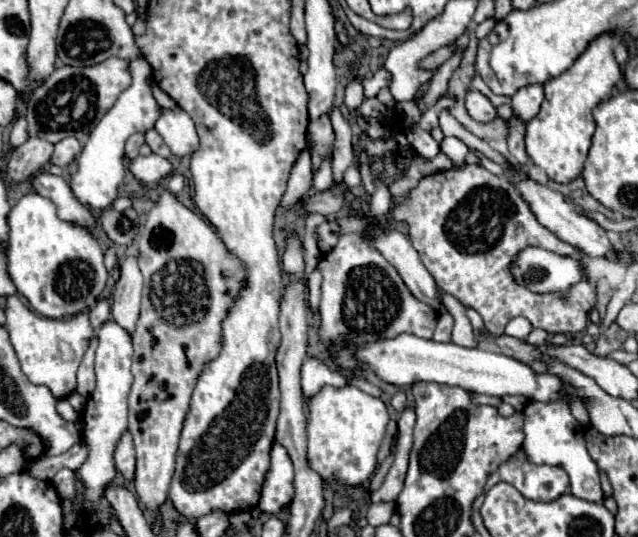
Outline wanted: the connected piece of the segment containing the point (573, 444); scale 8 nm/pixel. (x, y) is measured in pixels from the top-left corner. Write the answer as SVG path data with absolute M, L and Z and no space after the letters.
M530 402L522 414L526 432L526 442L522 444L522 448L526 460L530 464L548 464L564 468L570 476L570 488L574 496L590 502L602 502L604 494L600 488L598 466L586 450L584 426L580 426L570 414L570 406L564 406L564 402Z

